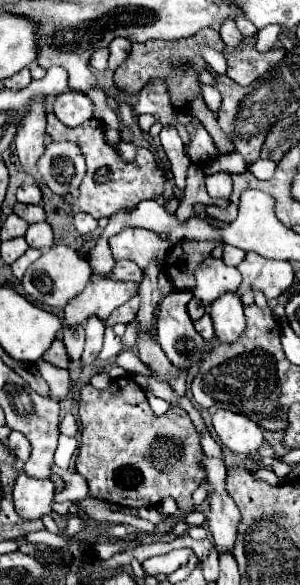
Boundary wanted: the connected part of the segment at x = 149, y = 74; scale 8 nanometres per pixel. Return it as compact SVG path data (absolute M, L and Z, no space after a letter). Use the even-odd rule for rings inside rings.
M202 28L194 36L182 38L182 40L170 40L170 42L168 40L148 40L144 44L134 42L128 58L116 70L114 80L122 90L126 90L128 94L134 94L134 92L142 90L150 78L160 78L168 86L172 106L176 110L188 110L188 102L200 92L198 72L202 68L206 68L206 62L204 62L200 50L198 50L198 44L210 44L216 50L224 50L220 34L216 30L212 30L212 28Z

